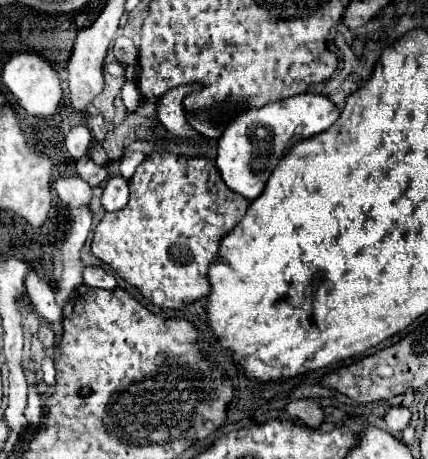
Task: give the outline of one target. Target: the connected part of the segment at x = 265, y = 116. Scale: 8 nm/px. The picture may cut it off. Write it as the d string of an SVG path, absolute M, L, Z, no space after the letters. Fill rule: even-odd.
M303 93L269 103L259 109L247 109L223 131L217 141L217 169L225 185L241 197L253 201L265 189L265 183L279 159L297 141L329 129L339 119L339 109L323 95Z

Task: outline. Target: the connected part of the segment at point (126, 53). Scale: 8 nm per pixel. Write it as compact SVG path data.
M117 37L115 45L113 45L113 55L117 57L119 63L131 65L137 61L137 47L133 45L133 41L129 37Z

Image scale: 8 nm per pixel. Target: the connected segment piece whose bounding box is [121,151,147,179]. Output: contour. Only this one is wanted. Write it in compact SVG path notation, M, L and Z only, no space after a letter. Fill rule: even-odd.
M127 153L123 159L121 159L121 175L125 177L125 179L131 179L133 177L133 173L135 173L135 167L137 165L141 165L143 161L145 161L145 153Z

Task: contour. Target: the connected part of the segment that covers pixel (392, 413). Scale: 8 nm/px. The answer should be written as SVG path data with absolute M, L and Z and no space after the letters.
M393 405L387 413L385 413L385 423L389 427L389 431L399 437L401 431L411 423L411 411L405 405Z

